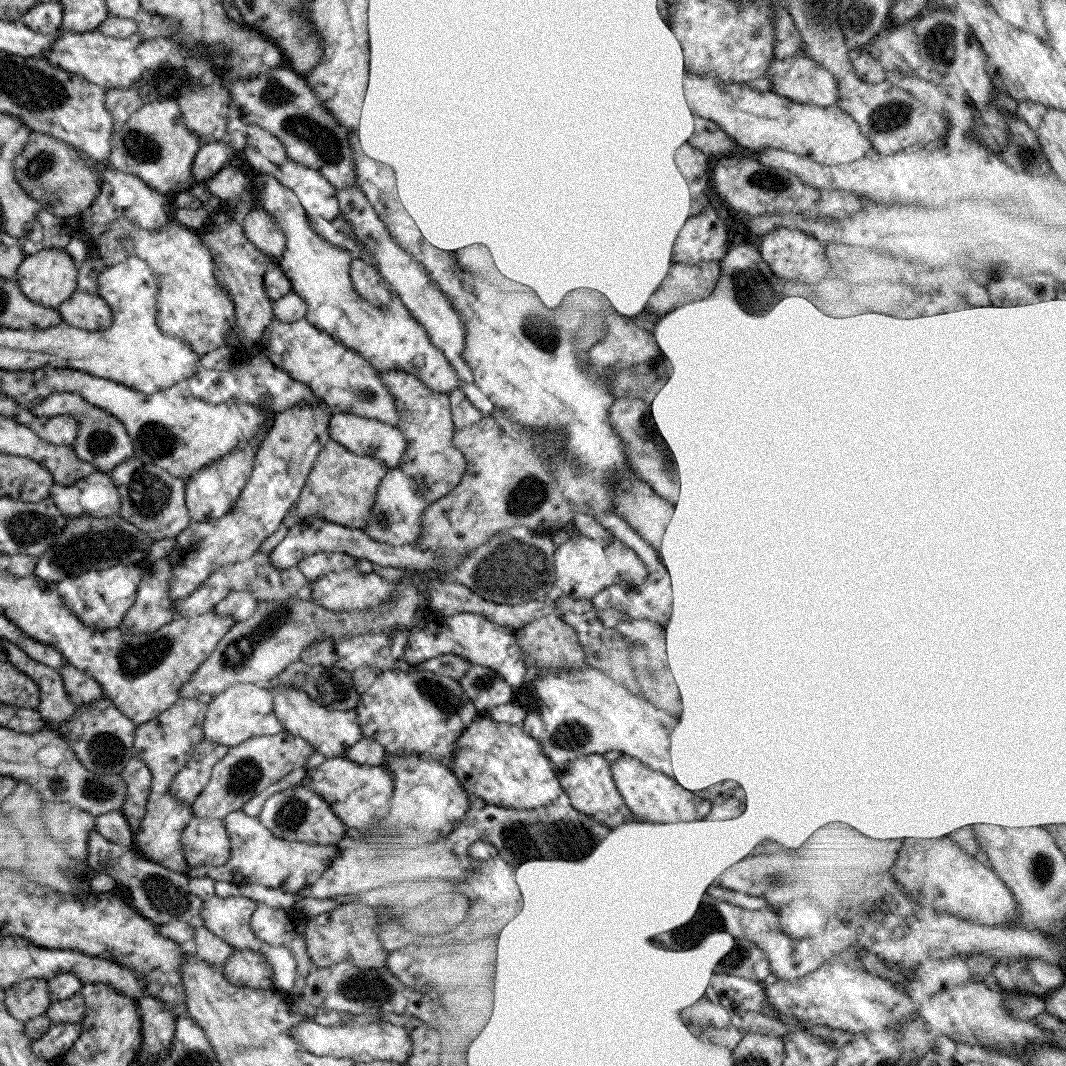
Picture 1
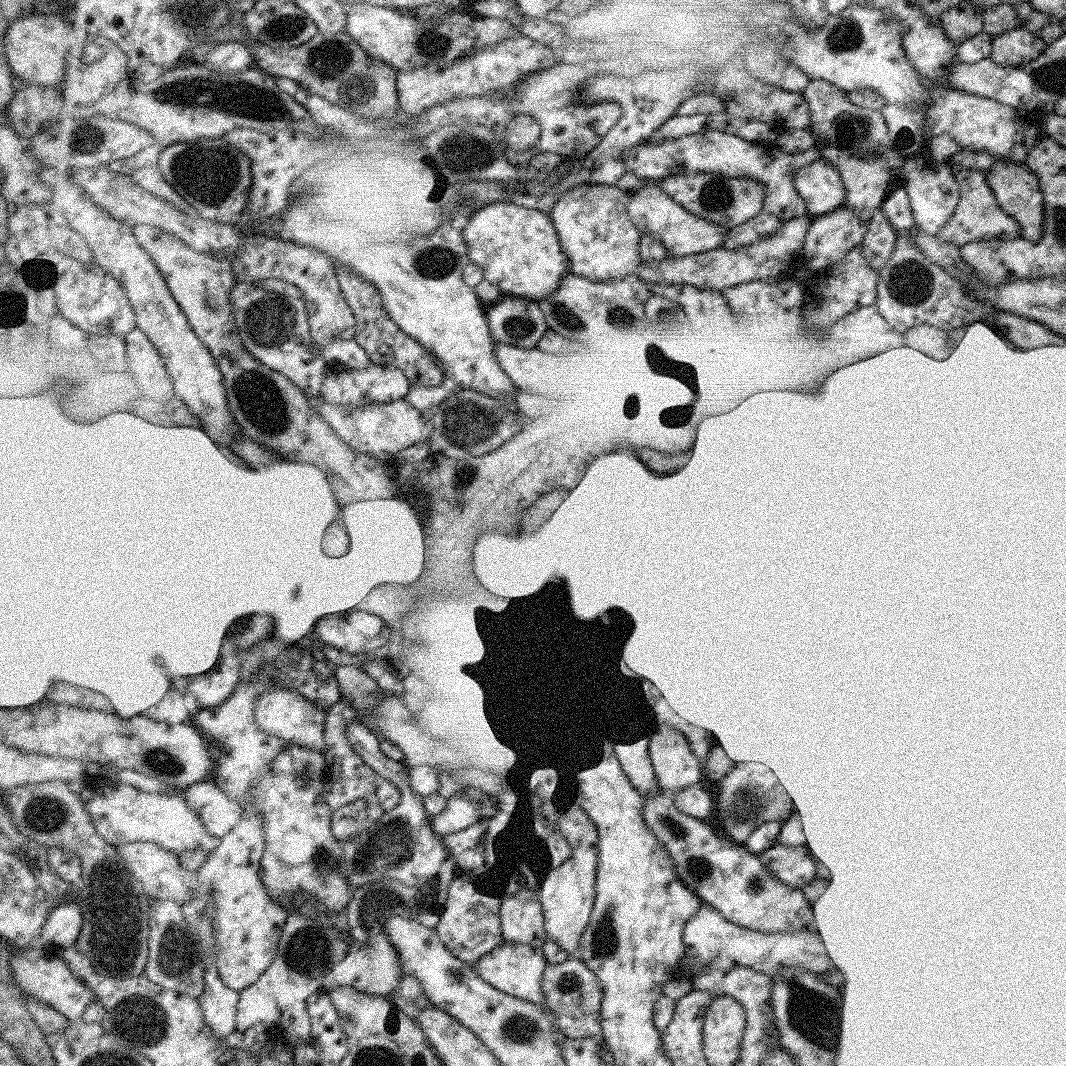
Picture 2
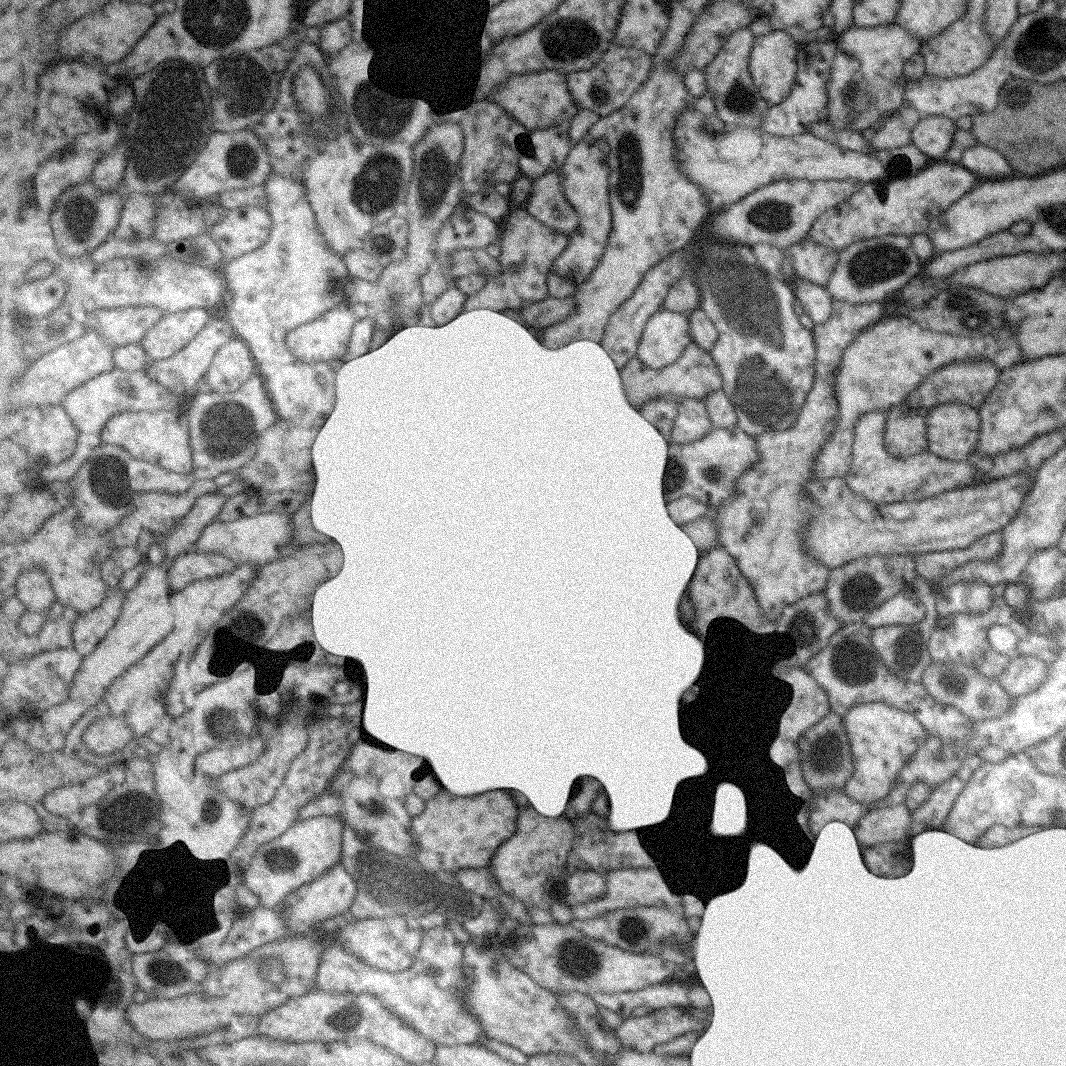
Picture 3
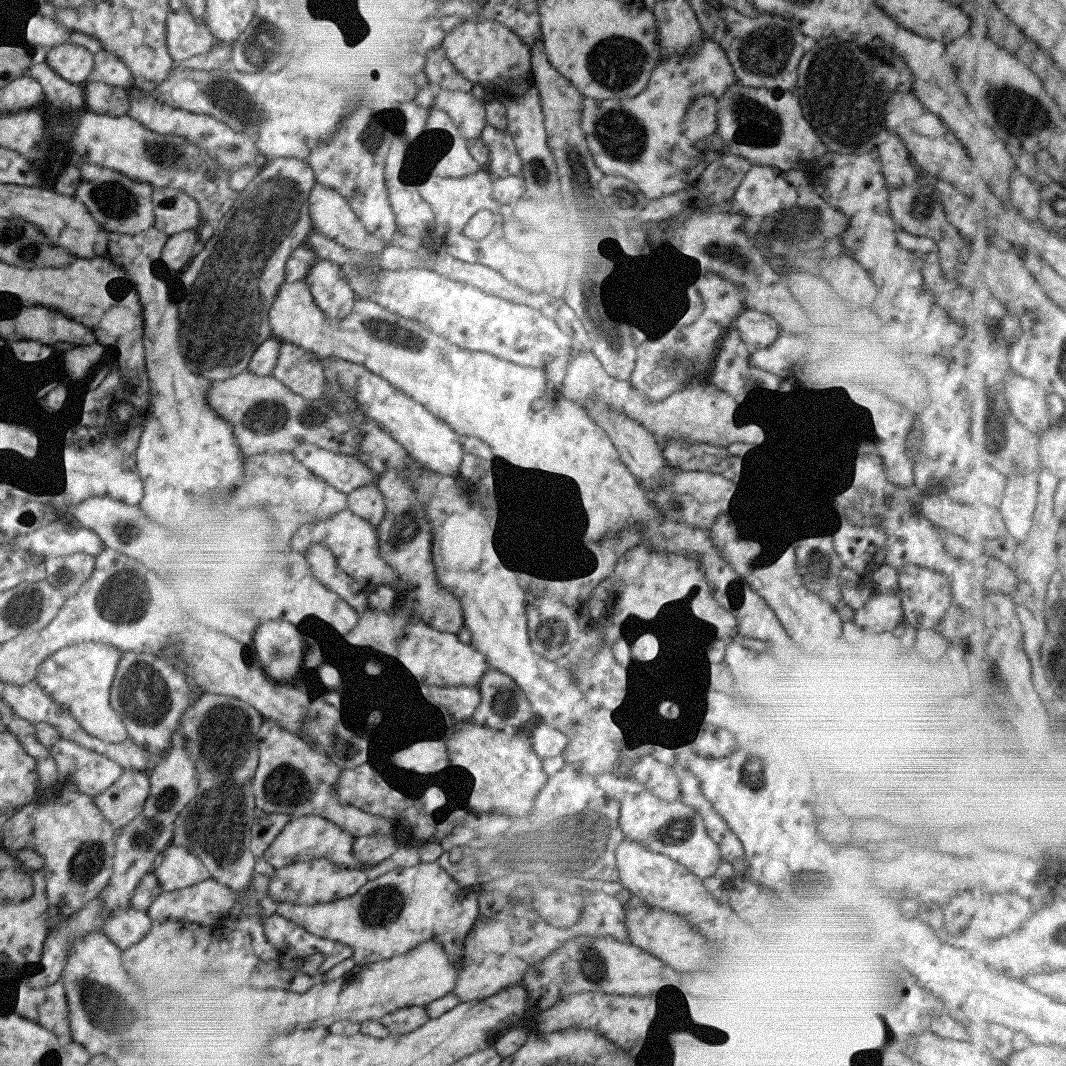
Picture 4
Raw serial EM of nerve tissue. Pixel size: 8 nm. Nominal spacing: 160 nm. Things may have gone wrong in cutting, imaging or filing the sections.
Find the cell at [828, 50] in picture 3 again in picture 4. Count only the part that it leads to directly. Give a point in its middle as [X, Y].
[185, 38]

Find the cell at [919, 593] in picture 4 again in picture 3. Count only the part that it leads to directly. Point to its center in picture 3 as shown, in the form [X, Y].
[34, 591]

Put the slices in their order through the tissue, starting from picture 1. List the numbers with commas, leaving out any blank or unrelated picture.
1, 2, 3, 4

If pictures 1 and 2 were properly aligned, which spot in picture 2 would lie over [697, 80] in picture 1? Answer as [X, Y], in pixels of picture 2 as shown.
[238, 875]

